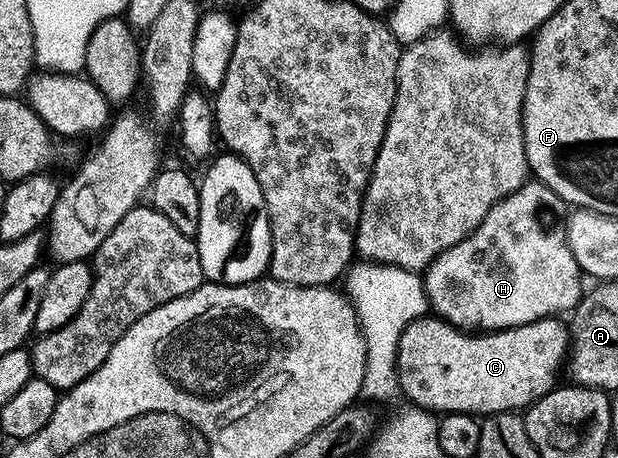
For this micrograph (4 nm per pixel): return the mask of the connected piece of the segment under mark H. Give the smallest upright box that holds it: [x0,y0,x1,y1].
[422,180,585,332]

